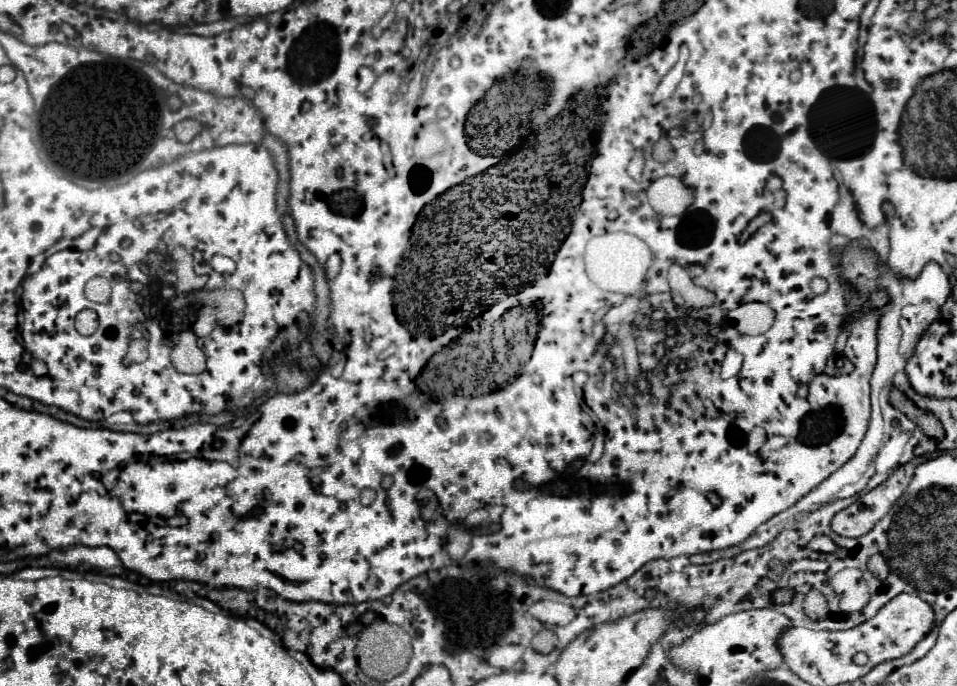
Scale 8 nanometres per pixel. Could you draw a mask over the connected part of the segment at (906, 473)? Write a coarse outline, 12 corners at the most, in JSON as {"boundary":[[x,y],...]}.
{"boundary":[[923,462],[897,468],[875,490],[835,514],[839,536],[867,534],[901,498]]}

